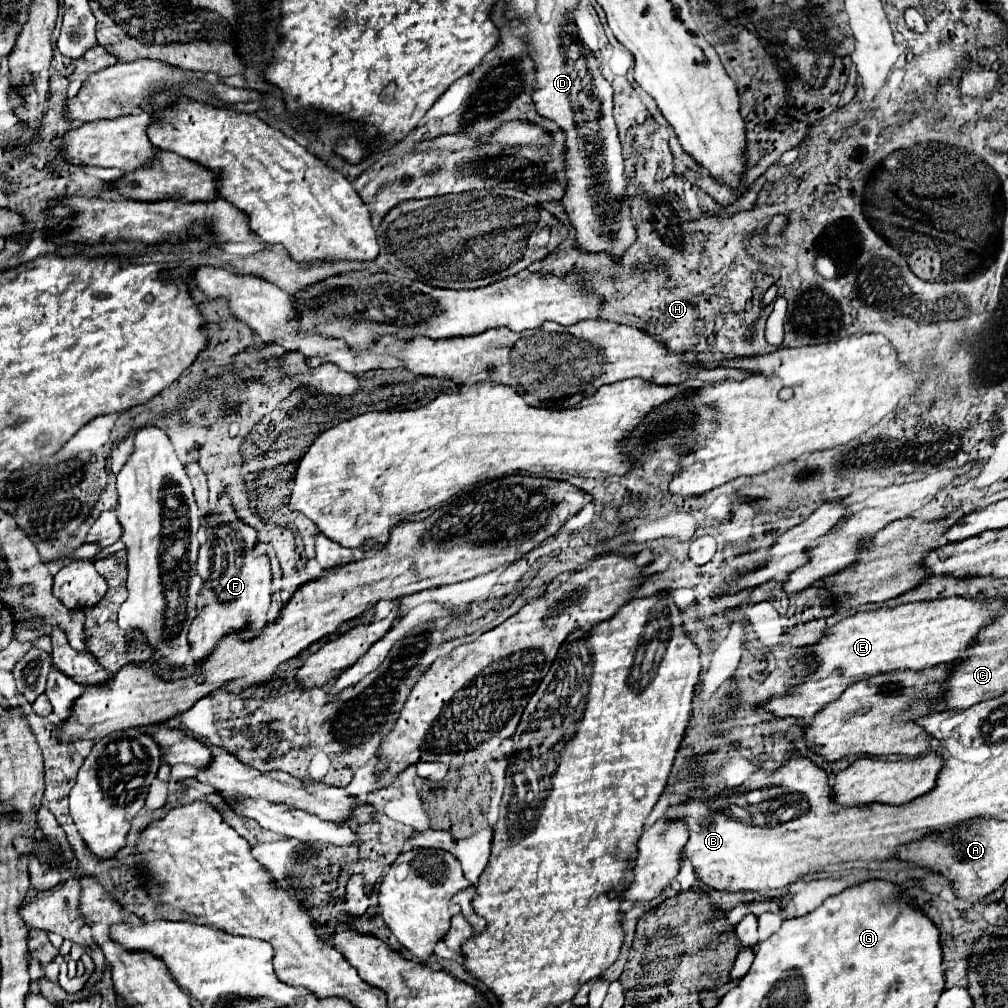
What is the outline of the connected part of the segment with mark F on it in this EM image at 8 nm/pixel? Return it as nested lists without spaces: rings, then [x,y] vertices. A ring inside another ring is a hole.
[[[227,489],[217,499],[217,511],[203,517],[201,527],[207,533],[213,533],[213,539],[211,543],[203,543],[197,555],[197,573],[201,573],[203,585],[201,595],[197,597],[197,619],[193,619],[189,631],[189,657],[195,663],[205,659],[221,635],[229,631],[241,631],[245,625],[249,625],[249,637],[257,635],[267,623],[267,609],[271,603],[269,557],[255,557],[257,529],[239,519]]]

